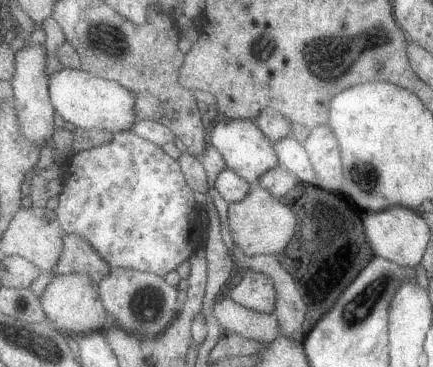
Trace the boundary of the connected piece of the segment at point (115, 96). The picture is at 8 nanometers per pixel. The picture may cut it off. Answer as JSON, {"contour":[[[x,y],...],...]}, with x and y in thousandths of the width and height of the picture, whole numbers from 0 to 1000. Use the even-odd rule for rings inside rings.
{"contour":[[[150,185],[145,196],[118,207],[118,267],[132,294],[132,311],[145,327],[173,338],[178,349],[196,354],[242,354],[256,365],[303,360],[307,343],[321,332],[316,300],[316,262],[293,234],[242,218],[238,207],[219,207],[196,191],[164,191]]]}

